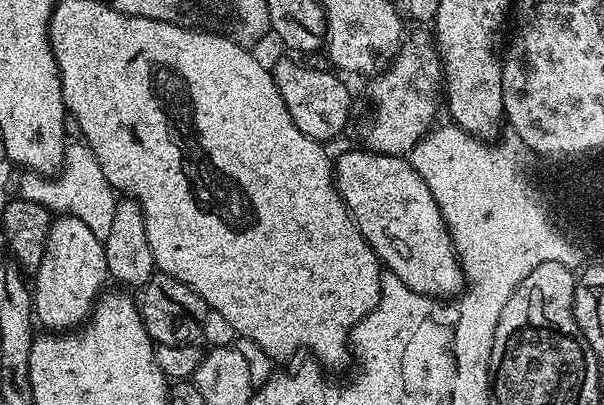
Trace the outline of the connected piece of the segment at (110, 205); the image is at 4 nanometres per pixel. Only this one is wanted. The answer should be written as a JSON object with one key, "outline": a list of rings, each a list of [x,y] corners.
{"outline":[[[79,144],[75,150],[76,160],[66,163],[58,173],[59,178],[49,178],[36,171],[25,172],[19,180],[19,198],[22,201],[38,203],[48,210],[58,210],[76,216],[99,239],[104,239],[111,228],[114,208],[117,203],[114,187],[106,179],[105,171],[98,164],[89,146]]]}

